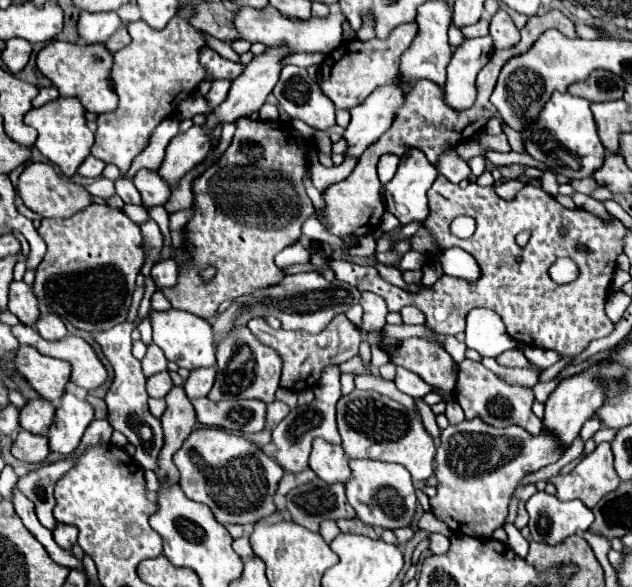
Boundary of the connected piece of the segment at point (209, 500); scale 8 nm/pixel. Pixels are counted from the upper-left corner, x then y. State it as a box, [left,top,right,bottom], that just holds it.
[175,427,283,525]

